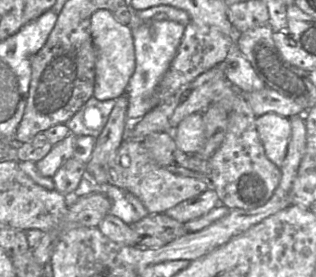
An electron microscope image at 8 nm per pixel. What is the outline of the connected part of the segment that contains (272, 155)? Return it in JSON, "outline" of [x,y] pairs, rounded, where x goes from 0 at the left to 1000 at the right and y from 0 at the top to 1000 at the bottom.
{"outline":[[[842,408],[810,426],[810,462],[842,563],[886,606],[918,502],[918,433],[883,412]]]}

